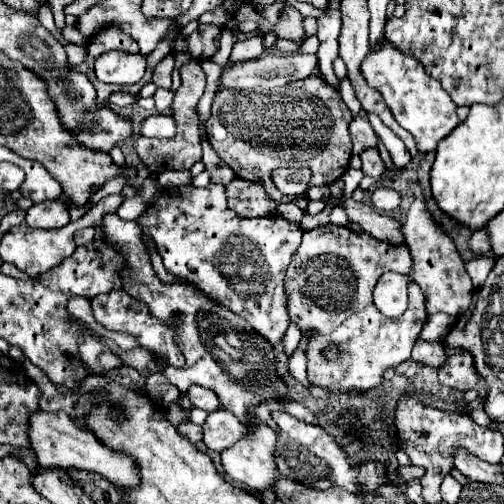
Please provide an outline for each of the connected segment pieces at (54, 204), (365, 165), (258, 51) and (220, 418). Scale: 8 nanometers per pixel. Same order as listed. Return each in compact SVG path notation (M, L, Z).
M42 201L26 211L26 223L38 229L58 229L70 223L68 209L58 201Z
M376 147L364 149L360 153L360 159L362 159L362 171L366 175L370 175L370 177L380 177L384 173L384 169L386 169L386 165L384 165L384 161L382 161L382 157L380 157Z
M252 35L252 37L246 39L246 41L238 41L238 43L234 43L228 63L238 63L238 61L256 59L256 57L262 55L262 51L264 51L264 47L262 47L262 39L256 37L256 35Z
M224 409L210 413L202 427L204 427L206 447L218 453L222 449L228 449L228 445L234 445L240 437L246 435L246 427L242 425L242 433L240 433L240 421L236 421L236 417L232 417L232 413Z

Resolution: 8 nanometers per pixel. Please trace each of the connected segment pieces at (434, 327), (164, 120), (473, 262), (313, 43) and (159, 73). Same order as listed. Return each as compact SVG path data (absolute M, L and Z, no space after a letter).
M444 313L430 315L428 321L424 323L424 329L420 333L420 339L424 339L424 341L442 341L448 335L448 329L452 329L454 321L456 319L444 315Z
M152 115L142 123L140 133L144 137L172 139L176 135L176 121L172 115Z
M476 257L476 259L470 259L470 261L466 263L466 271L468 271L468 275L472 277L474 287L484 285L490 269L494 267L494 261L496 261L496 259L492 259L492 257Z
M312 35L312 37L306 37L304 39L304 43L298 47L298 51L300 55L306 55L306 53L316 53L318 51L318 47L320 47L320 39L316 37L316 35Z
M168 53L168 55L156 65L156 69L154 69L154 79L152 79L152 81L154 81L158 87L170 89L170 85L172 85L172 71L174 71L174 55Z

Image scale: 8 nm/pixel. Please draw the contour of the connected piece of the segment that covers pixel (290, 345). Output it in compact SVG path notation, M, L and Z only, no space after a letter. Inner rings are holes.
M290 325L288 331L286 331L286 335L284 335L284 353L286 353L288 359L294 355L296 347L298 347L298 343L300 343L300 337L302 337L300 329L298 329L296 325Z

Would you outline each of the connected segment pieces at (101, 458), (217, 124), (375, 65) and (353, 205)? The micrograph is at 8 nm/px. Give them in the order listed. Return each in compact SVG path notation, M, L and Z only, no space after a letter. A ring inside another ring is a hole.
M34 411L28 419L28 439L30 439L30 449L36 453L36 461L40 467L76 467L76 469L86 469L100 473L106 477L110 483L116 487L132 487L138 485L138 469L132 457L124 453L116 453L112 449L106 449L90 431L78 427L68 413L58 411L58 413L46 413L46 411Z
M308 77L304 81L296 81L294 85L282 87L278 93L278 103L270 103L268 93L242 91L242 89L224 89L218 91L212 101L212 115L206 121L206 137L218 157L234 169L234 173L242 179L262 183L270 197L278 191L272 183L272 171L276 167L308 167L312 171L310 187L314 185L330 185L340 179L348 169L348 159L352 153L352 137L348 131L348 123L352 121L352 113L340 97L338 89L332 89L322 77Z
M386 37L378 41L376 49L368 51L362 63L362 75L366 83L382 95L394 119L414 135L418 151L424 155L435 151L438 141L448 137L452 129L460 123L456 117L458 105L448 93L444 93L440 81L428 77L424 65L414 55L398 51Z
M350 199L350 201L346 201L346 215L350 221L358 223L374 239L380 239L392 247L404 245L402 223L380 213L380 211L376 211L374 207Z

